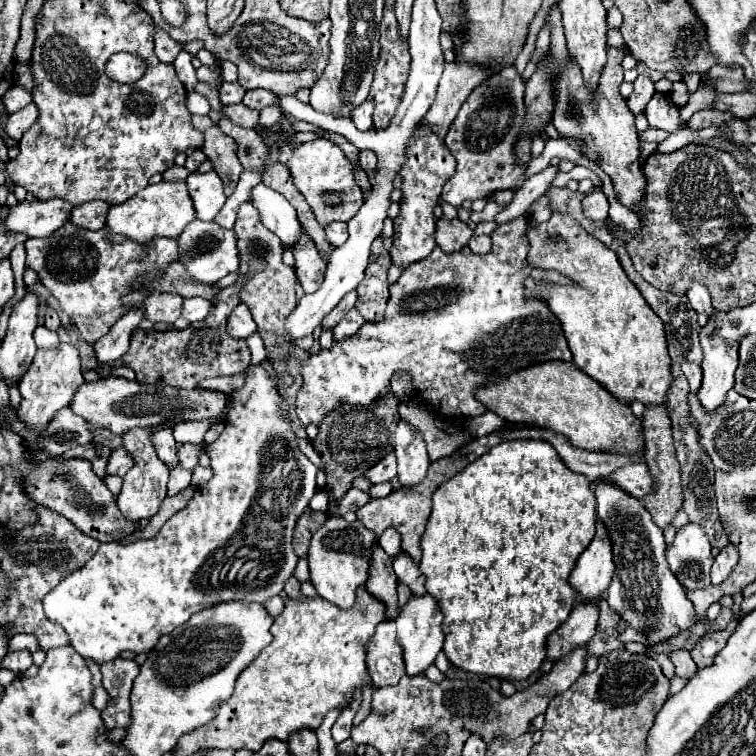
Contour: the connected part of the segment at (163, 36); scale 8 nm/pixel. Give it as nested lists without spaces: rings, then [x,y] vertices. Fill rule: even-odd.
[[[156,28],[156,36],[154,36],[154,42],[156,42],[156,56],[166,62],[166,64],[172,64],[174,58],[180,54],[182,50],[182,44],[174,42],[166,32],[160,32],[160,28]]]

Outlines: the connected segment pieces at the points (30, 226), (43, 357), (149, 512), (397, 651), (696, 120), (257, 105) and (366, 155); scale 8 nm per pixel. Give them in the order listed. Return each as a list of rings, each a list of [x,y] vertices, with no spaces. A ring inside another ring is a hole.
[[[60,198],[18,202],[6,218],[8,232],[22,232],[28,238],[46,238],[68,222],[72,204]]]
[[[60,344],[50,350],[38,350],[34,356],[34,362],[30,364],[28,372],[22,376],[18,390],[22,394],[22,402],[18,408],[18,418],[30,428],[30,432],[36,434],[36,438],[42,438],[44,426],[56,416],[58,410],[68,406],[72,402],[74,392],[84,384],[82,370],[80,370],[80,358],[78,350],[70,344]]]
[[[134,428],[130,432],[126,432],[122,438],[124,438],[124,446],[128,448],[128,452],[134,456],[134,468],[124,476],[124,484],[122,484],[122,492],[118,494],[118,508],[122,512],[124,518],[128,520],[150,520],[162,500],[166,498],[166,482],[168,482],[168,468],[166,464],[156,456],[154,452],[154,446],[150,444],[150,432],[152,428]]]
[[[394,620],[376,626],[374,636],[366,644],[366,666],[376,688],[398,684],[404,672],[402,646],[396,642]]]
[[[700,110],[690,118],[690,128],[694,130],[702,130],[708,126],[716,126],[716,124],[724,124],[728,120],[734,120],[734,114],[730,112],[720,112],[720,110]]]
[[[248,90],[242,102],[244,102],[248,108],[262,110],[264,106],[276,104],[276,100],[278,100],[278,98],[276,98],[272,92],[266,92],[266,90]]]
[[[362,150],[362,152],[360,152],[358,162],[360,162],[362,170],[366,170],[366,172],[370,172],[370,170],[374,170],[374,168],[376,168],[376,156],[374,156],[374,152],[372,152],[372,150]]]

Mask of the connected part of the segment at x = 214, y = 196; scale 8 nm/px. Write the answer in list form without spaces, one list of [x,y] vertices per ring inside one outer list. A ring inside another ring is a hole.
[[[214,170],[202,174],[194,172],[186,178],[190,198],[194,200],[196,208],[196,218],[198,220],[214,220],[214,216],[220,212],[222,204],[226,202],[224,190],[222,190],[222,180]]]

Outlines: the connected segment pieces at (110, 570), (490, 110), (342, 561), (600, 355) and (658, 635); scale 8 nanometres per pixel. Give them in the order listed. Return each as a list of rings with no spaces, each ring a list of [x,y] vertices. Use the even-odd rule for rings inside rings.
[[[262,364],[248,366],[244,376],[244,386],[228,394],[230,410],[226,414],[226,428],[218,436],[216,442],[206,446],[206,454],[210,456],[210,468],[214,470],[212,480],[194,492],[186,508],[176,512],[162,530],[150,540],[138,540],[130,544],[100,544],[98,552],[90,562],[86,562],[78,572],[68,574],[58,588],[52,588],[42,604],[44,614],[50,622],[60,624],[66,634],[70,636],[70,644],[76,652],[84,658],[92,658],[98,664],[104,664],[116,658],[122,651],[131,651],[136,655],[149,653],[160,636],[170,634],[174,628],[184,624],[192,614],[216,606],[228,600],[246,600],[264,604],[268,598],[278,596],[284,590],[286,580],[294,574],[298,564],[298,556],[292,548],[292,534],[296,520],[306,510],[310,498],[316,494],[316,472],[318,468],[300,452],[296,444],[296,432],[292,422],[280,410],[280,390],[276,380],[268,374]],[[274,470],[274,496],[272,506],[264,502],[266,498],[258,500],[258,490],[262,486],[262,472]],[[204,564],[204,580],[214,580],[214,570],[218,568],[216,576],[220,586],[218,588],[200,588],[194,582],[196,572]]]
[[[514,66],[504,68],[502,72],[490,76],[484,84],[476,86],[468,100],[462,104],[454,124],[450,126],[450,132],[444,138],[444,144],[450,148],[452,156],[456,158],[458,166],[454,176],[444,184],[442,188],[442,200],[446,200],[452,206],[460,206],[464,200],[476,200],[484,198],[492,192],[506,190],[506,188],[520,188],[524,184],[524,166],[516,166],[514,162],[514,144],[518,138],[518,132],[524,128],[524,82]]]
[[[342,516],[328,518],[326,524],[312,536],[308,550],[310,578],[318,594],[340,608],[350,608],[356,600],[358,586],[364,586],[368,580],[368,568],[374,544],[376,544],[376,534],[366,526],[362,526],[358,520],[348,522],[346,526],[346,520]]]
[[[552,216],[552,220],[544,224],[528,224],[528,240],[532,246],[530,266],[558,270],[576,282],[572,286],[556,286],[526,280],[526,292],[546,298],[550,310],[562,322],[574,364],[624,404],[666,404],[672,370],[664,324],[622,272],[614,252],[598,244],[598,240],[578,226],[576,220],[570,220],[570,216]],[[546,232],[562,232],[570,244],[566,244],[566,248],[550,248],[550,244],[546,244]]]
[[[608,478],[594,482],[598,502],[598,518],[604,522],[610,542],[616,572],[608,588],[608,604],[622,620],[648,634],[650,644],[668,640],[676,632],[692,628],[698,622],[694,606],[686,598],[684,586],[674,578],[666,560],[666,542],[662,530],[652,522],[642,500],[630,496]]]

